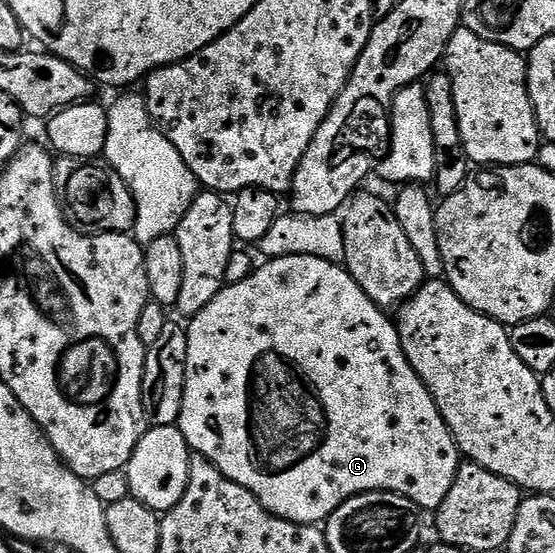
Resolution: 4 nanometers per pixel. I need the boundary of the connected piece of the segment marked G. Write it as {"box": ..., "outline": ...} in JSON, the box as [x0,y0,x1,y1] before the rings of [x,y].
{"box":[178,256,461,525],"outline":[[[283,256],[280,259],[268,258],[262,265],[256,266],[249,277],[245,277],[245,281],[240,283],[227,283],[217,293],[217,297],[213,297],[213,301],[209,301],[209,305],[205,305],[205,309],[201,309],[201,313],[197,313],[186,324],[187,333],[187,384],[185,385],[185,393],[181,401],[181,413],[179,414],[178,429],[185,437],[185,441],[190,445],[192,452],[197,455],[203,455],[213,464],[222,475],[229,477],[229,481],[233,481],[237,485],[241,485],[245,489],[249,489],[249,493],[253,493],[253,497],[257,497],[257,501],[261,501],[261,505],[271,515],[281,517],[290,523],[306,523],[308,525],[319,525],[328,519],[341,504],[349,501],[355,495],[360,495],[366,491],[388,491],[389,493],[397,493],[401,497],[405,497],[409,501],[413,501],[424,512],[434,513],[439,510],[441,501],[445,501],[445,497],[449,497],[449,489],[453,489],[453,481],[459,472],[461,456],[459,447],[455,443],[455,438],[451,436],[451,430],[448,429],[447,423],[441,417],[441,413],[435,404],[435,398],[429,393],[427,386],[421,381],[421,377],[417,377],[417,373],[413,369],[413,365],[409,365],[409,361],[403,352],[403,346],[399,340],[399,328],[394,322],[387,320],[388,312],[384,308],[378,307],[367,294],[361,289],[361,285],[354,277],[347,272],[346,266],[340,265],[338,262],[322,260],[321,257],[311,256]]]}

